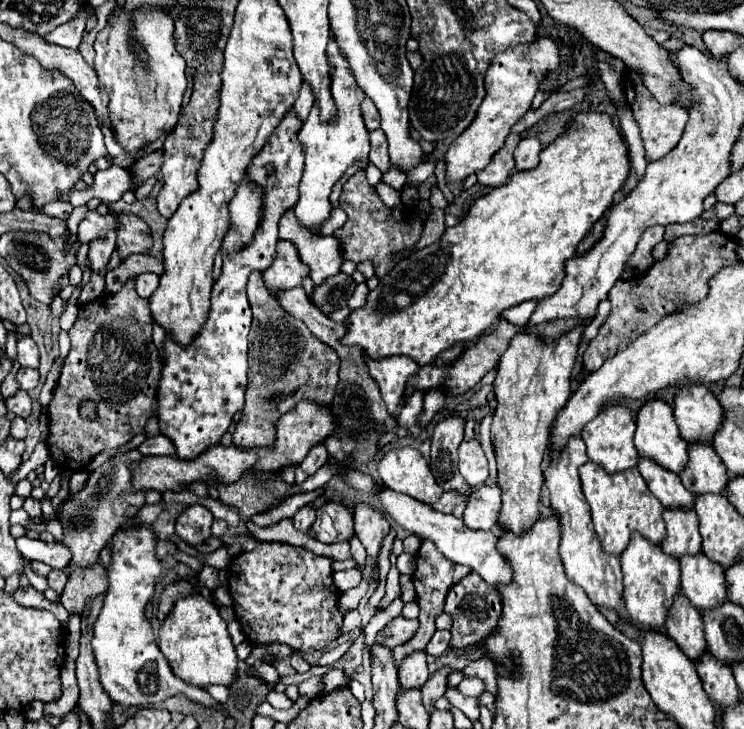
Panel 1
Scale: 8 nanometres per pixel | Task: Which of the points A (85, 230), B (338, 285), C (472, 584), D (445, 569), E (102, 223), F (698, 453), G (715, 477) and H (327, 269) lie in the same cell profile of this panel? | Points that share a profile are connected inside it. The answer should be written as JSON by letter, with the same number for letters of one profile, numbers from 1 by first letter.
{"A":1,"B":2,"C":3,"D":4,"E":1,"F":5,"G":5,"H":6}

